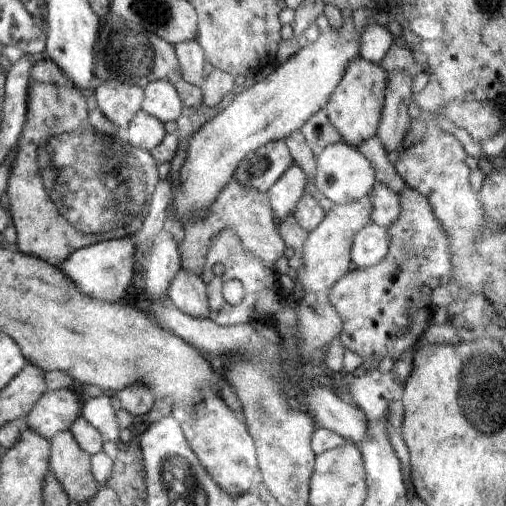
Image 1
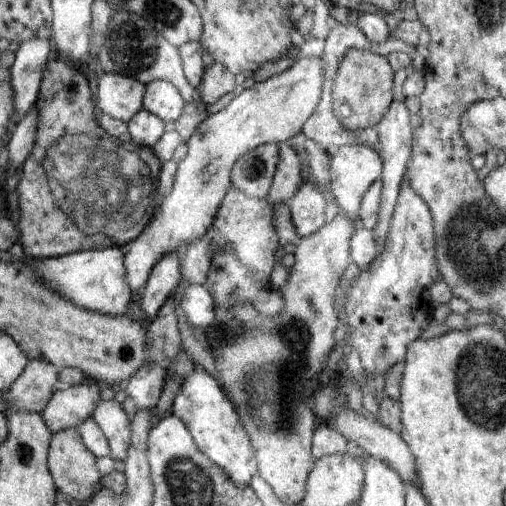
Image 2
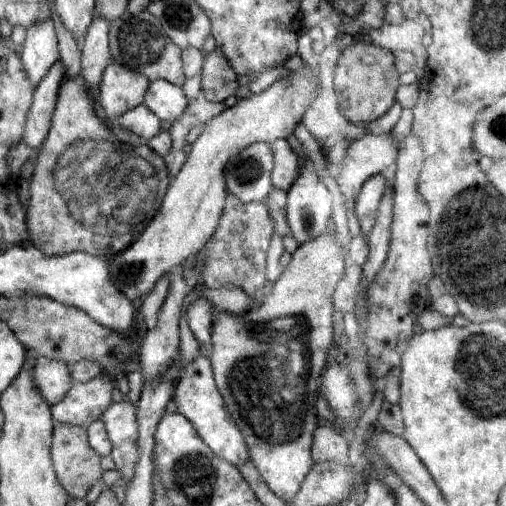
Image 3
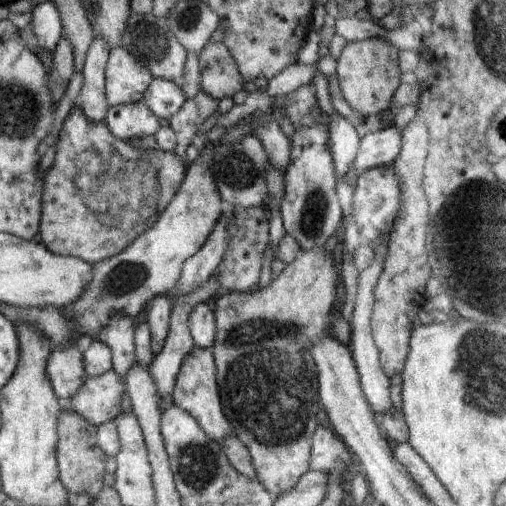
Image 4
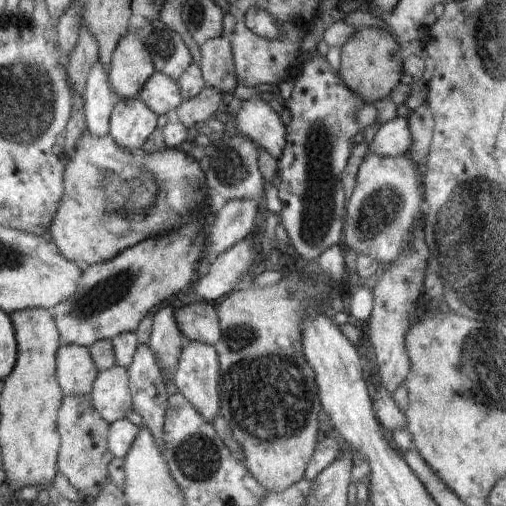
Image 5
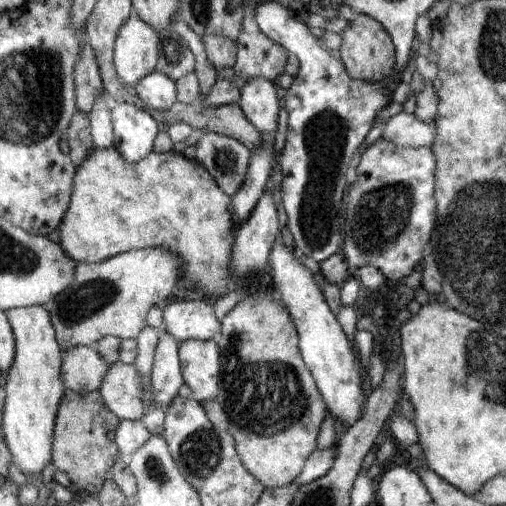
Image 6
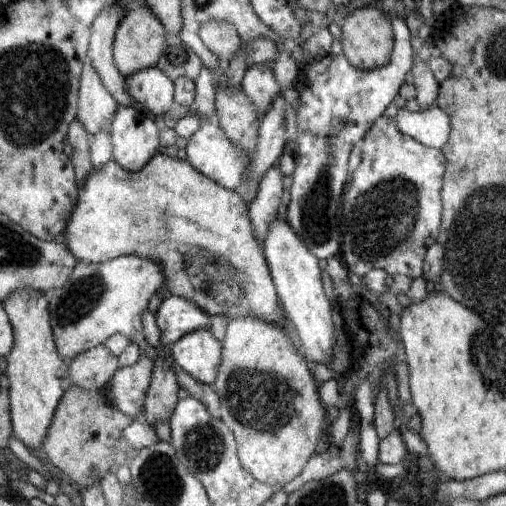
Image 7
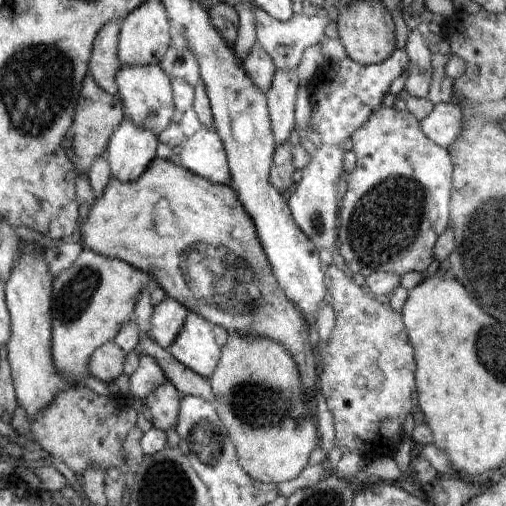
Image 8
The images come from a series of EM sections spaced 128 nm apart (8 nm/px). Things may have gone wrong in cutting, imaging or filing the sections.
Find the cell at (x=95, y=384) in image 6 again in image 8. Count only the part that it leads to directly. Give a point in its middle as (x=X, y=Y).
(x=109, y=362)

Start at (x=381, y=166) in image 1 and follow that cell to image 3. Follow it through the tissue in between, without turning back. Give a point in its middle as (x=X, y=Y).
(x=324, y=121)

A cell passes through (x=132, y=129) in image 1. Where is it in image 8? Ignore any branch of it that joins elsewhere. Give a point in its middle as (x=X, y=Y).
(x=133, y=149)

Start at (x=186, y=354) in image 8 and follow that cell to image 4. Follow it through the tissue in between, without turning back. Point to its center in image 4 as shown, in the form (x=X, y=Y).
(x=196, y=386)

